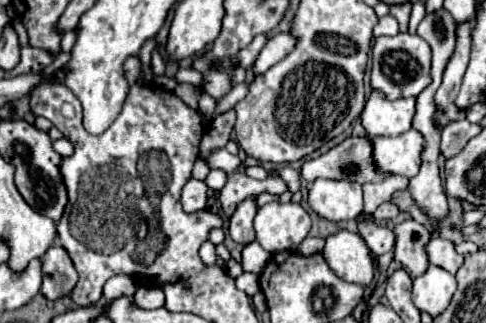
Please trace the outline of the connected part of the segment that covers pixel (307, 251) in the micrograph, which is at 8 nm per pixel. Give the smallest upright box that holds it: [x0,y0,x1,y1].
[297,236,325,256]

